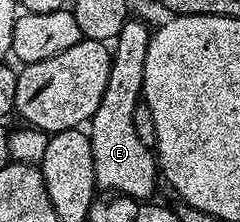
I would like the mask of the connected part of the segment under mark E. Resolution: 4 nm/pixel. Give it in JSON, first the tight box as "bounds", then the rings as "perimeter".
{"bounds":[87,18,159,202],"perimeter":[[[131,18],[119,30],[111,48],[111,74],[103,102],[95,110],[93,119],[87,125],[91,142],[91,158],[95,164],[95,178],[98,189],[110,188],[110,193],[132,196],[138,202],[145,202],[159,184],[159,169],[154,149],[135,134],[135,110],[142,103],[141,83],[143,62],[147,62],[147,46],[151,28],[143,21]]]}

